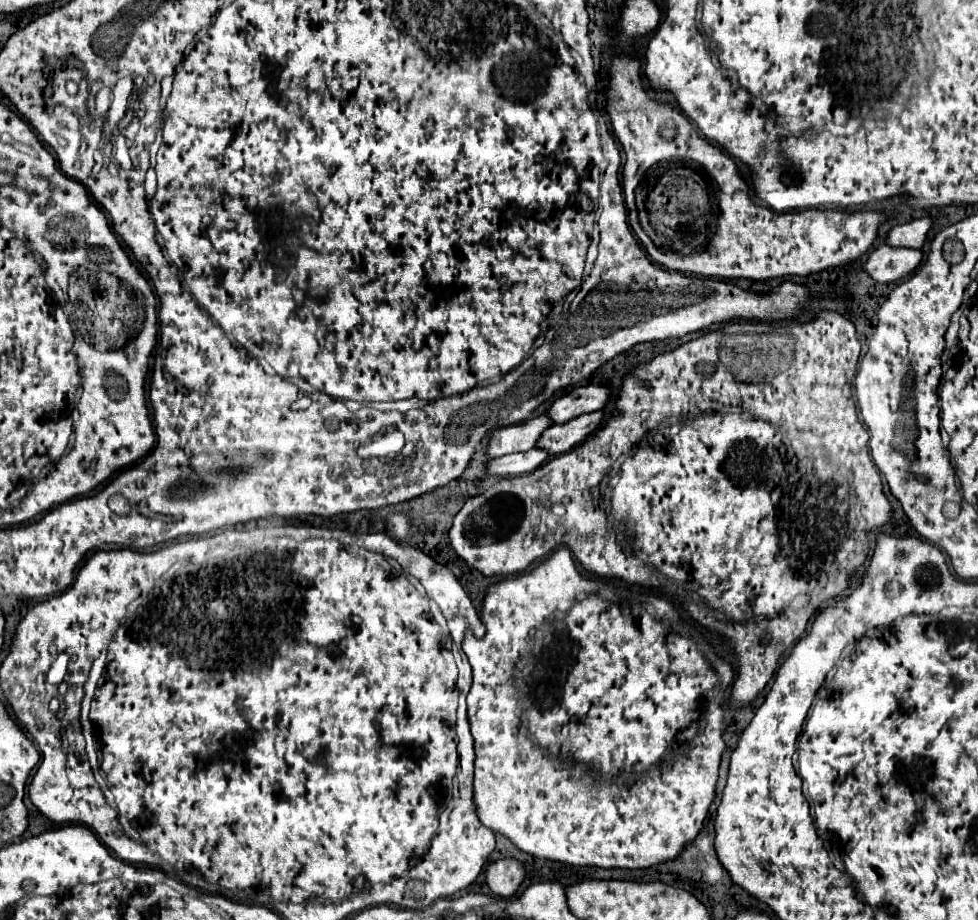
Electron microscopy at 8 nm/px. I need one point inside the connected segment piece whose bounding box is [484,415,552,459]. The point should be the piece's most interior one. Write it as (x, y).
(520, 437)

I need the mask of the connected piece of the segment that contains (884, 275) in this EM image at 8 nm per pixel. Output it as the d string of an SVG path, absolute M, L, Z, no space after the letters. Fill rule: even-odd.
M880 245L870 253L864 271L876 283L892 283L912 273L920 265L920 261L922 261L922 253L916 249Z

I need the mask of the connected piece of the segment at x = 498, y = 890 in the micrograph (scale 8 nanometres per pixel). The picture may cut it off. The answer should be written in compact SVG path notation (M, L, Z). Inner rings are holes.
M498 859L486 867L486 883L498 897L512 897L524 879L524 867L516 859Z

